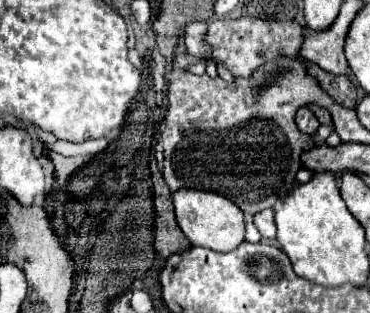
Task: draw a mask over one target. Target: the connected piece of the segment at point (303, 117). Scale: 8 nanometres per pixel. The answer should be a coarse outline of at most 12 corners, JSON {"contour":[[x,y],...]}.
{"contour":[[308,108],[296,112],[300,132],[314,136],[320,122]]}

